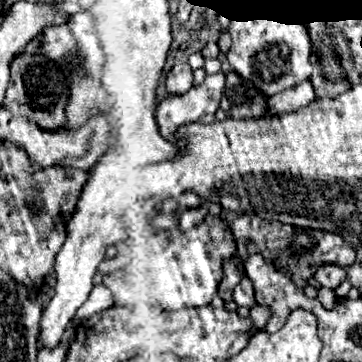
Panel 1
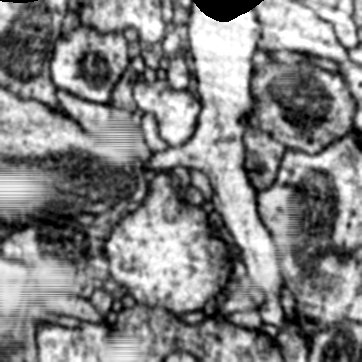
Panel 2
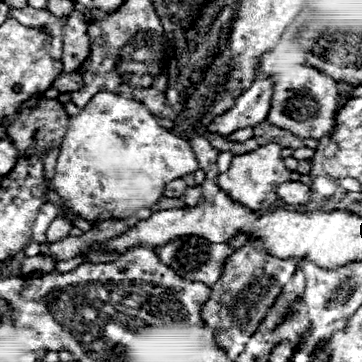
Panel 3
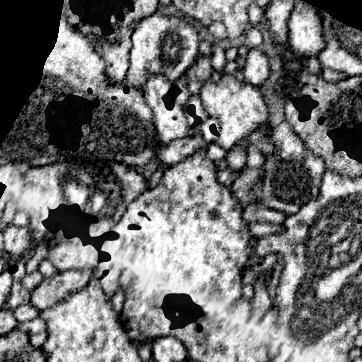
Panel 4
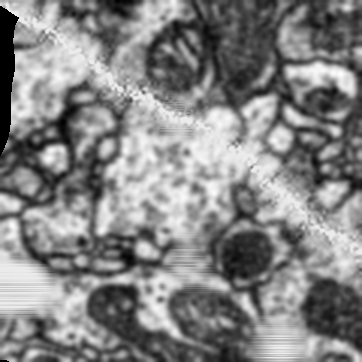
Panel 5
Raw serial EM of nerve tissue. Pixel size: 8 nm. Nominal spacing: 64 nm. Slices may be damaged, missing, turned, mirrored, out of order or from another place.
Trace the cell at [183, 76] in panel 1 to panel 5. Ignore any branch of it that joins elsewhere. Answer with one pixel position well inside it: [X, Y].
[329, 194]

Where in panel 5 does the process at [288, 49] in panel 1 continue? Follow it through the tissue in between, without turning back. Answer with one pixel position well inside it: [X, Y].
[330, 90]

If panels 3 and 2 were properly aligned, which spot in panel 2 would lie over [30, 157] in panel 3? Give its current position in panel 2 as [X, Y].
[179, 339]

